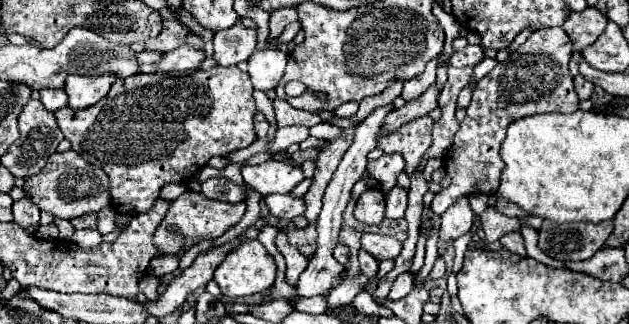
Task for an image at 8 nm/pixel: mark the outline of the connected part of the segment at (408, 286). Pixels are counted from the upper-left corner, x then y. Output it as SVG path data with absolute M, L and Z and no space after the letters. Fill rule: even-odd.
M404 272L400 274L394 284L392 284L392 290L390 290L390 300L400 300L404 298L406 294L410 294L410 290L414 288L414 278L412 278L412 272Z

